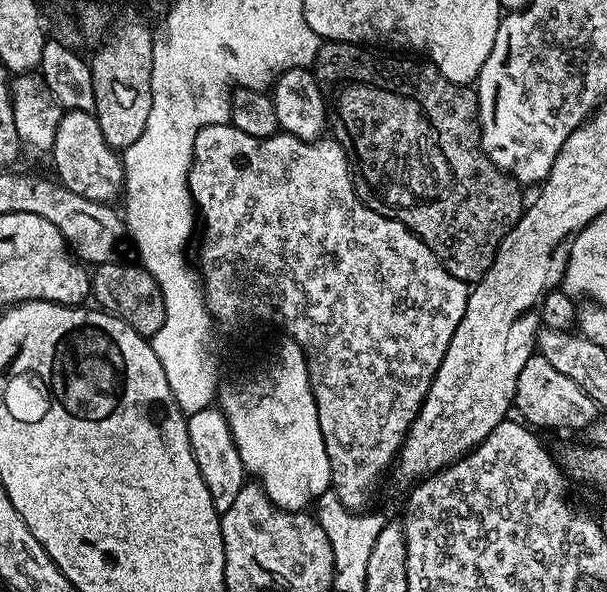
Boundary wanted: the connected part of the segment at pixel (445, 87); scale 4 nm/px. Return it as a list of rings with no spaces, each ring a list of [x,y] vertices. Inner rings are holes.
[[[325,41],[321,45],[314,63],[316,82],[320,86],[321,92],[326,95],[326,105],[330,111],[331,133],[336,141],[340,143],[340,147],[350,156],[350,169],[352,171],[352,180],[356,184],[356,197],[374,212],[378,212],[387,218],[396,218],[409,232],[418,235],[438,255],[440,263],[455,278],[469,284],[475,284],[491,268],[492,261],[496,258],[502,240],[511,232],[514,224],[524,214],[526,198],[524,202],[524,194],[520,191],[523,190],[521,183],[498,169],[485,156],[484,150],[480,146],[480,124],[478,121],[480,105],[476,99],[475,89],[471,85],[459,86],[450,80],[446,80],[446,76],[439,74],[436,67],[427,60],[417,60],[412,56],[379,58],[378,55],[371,54],[371,52],[376,53],[355,42]]]

